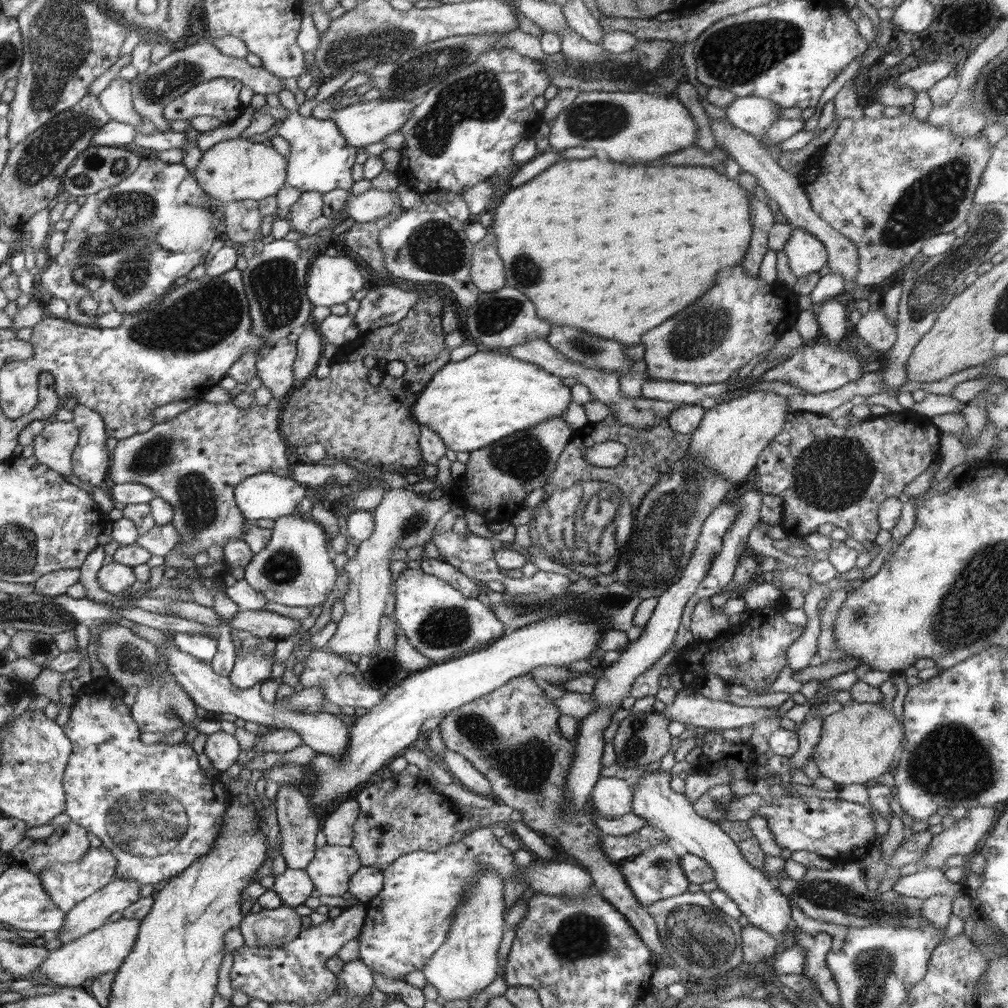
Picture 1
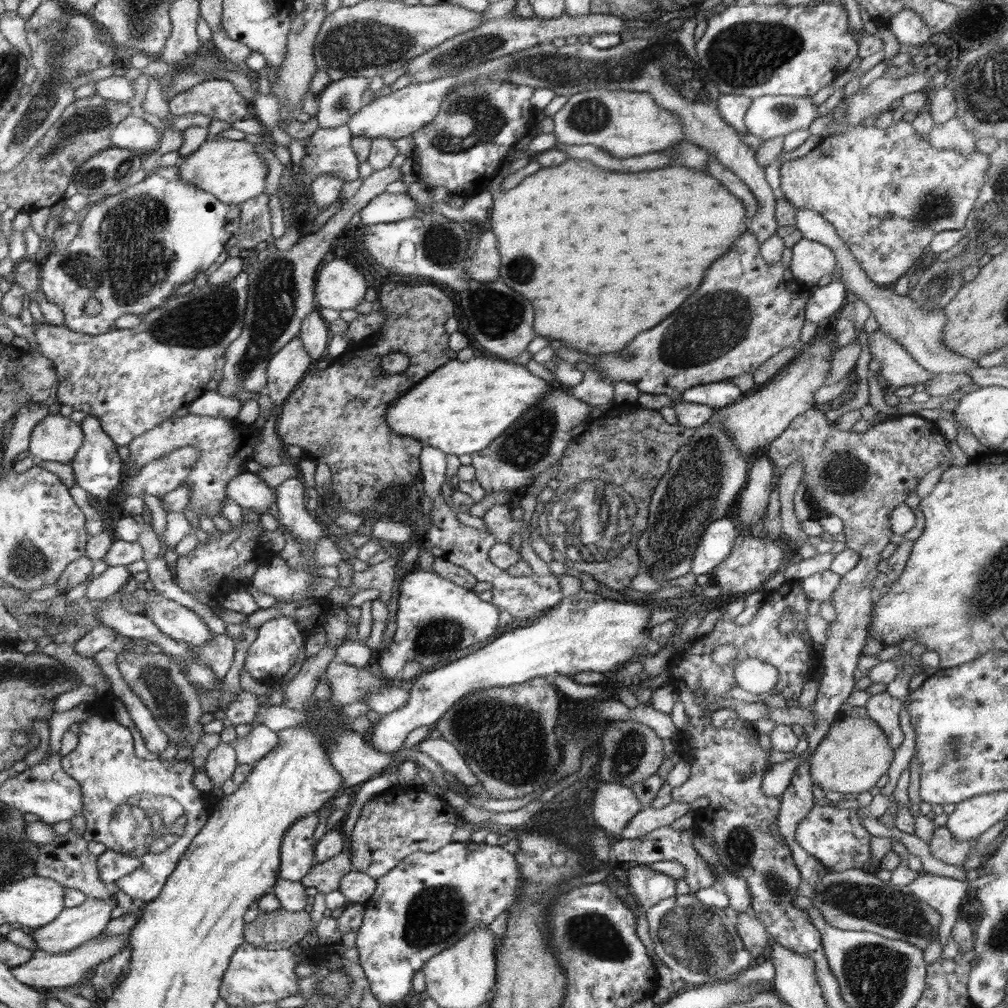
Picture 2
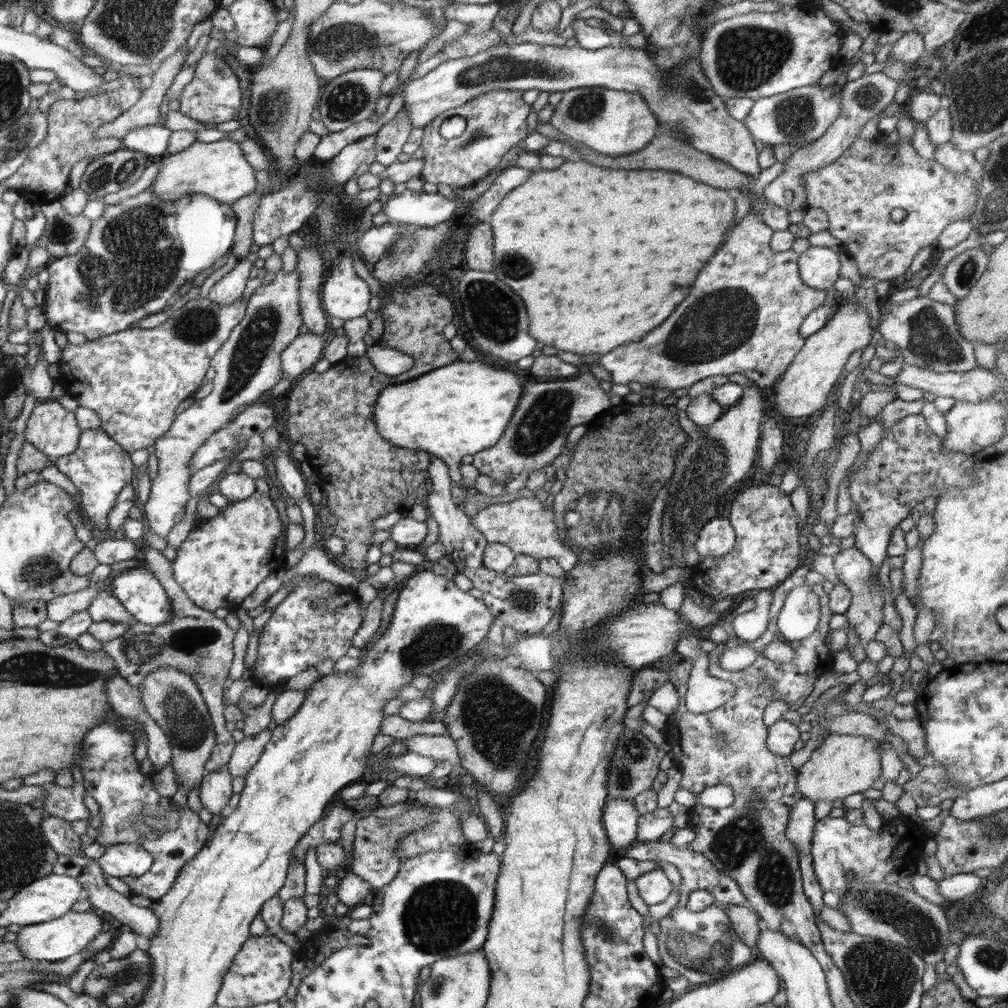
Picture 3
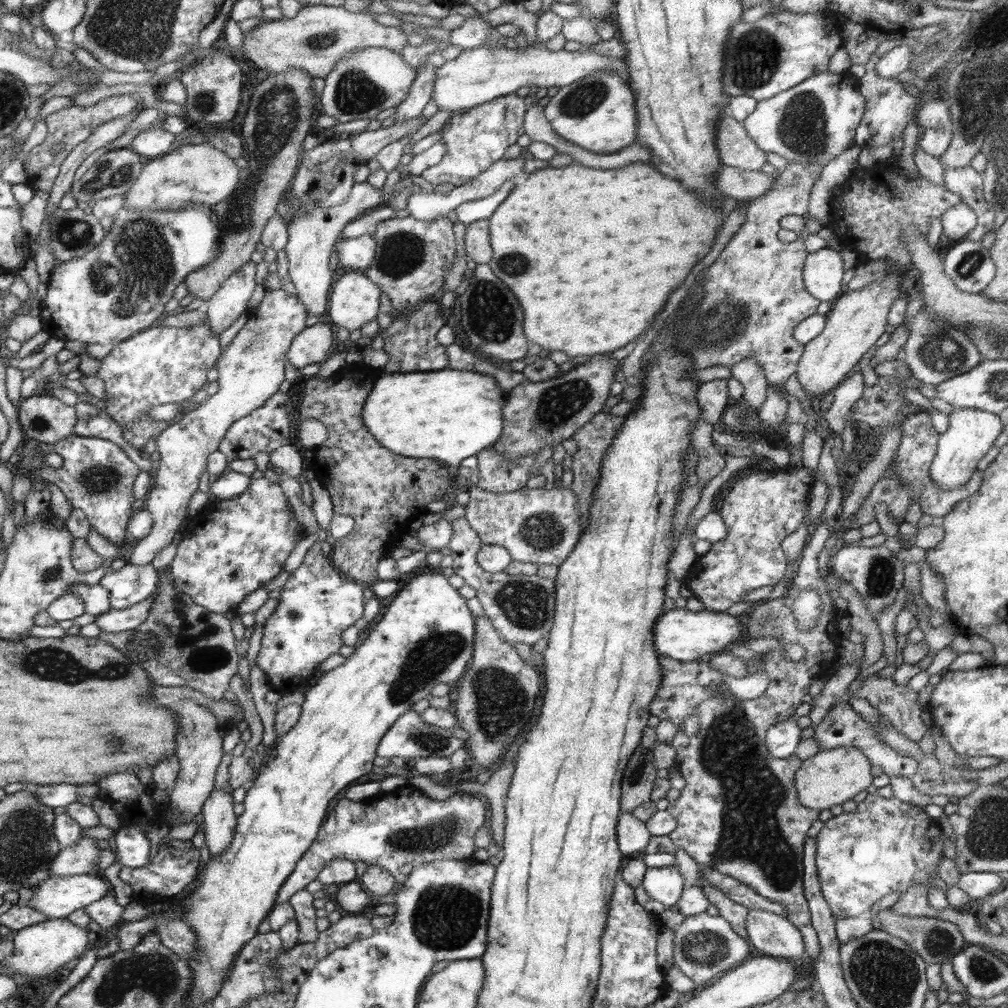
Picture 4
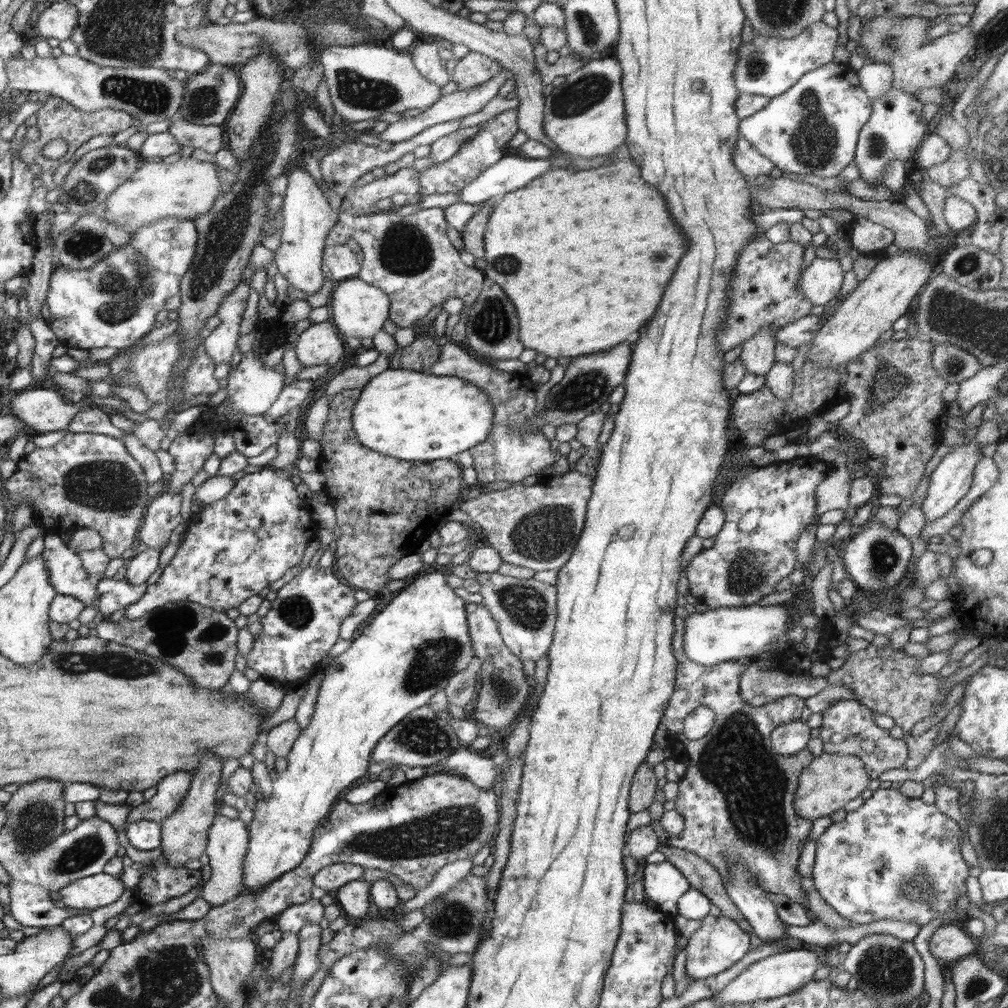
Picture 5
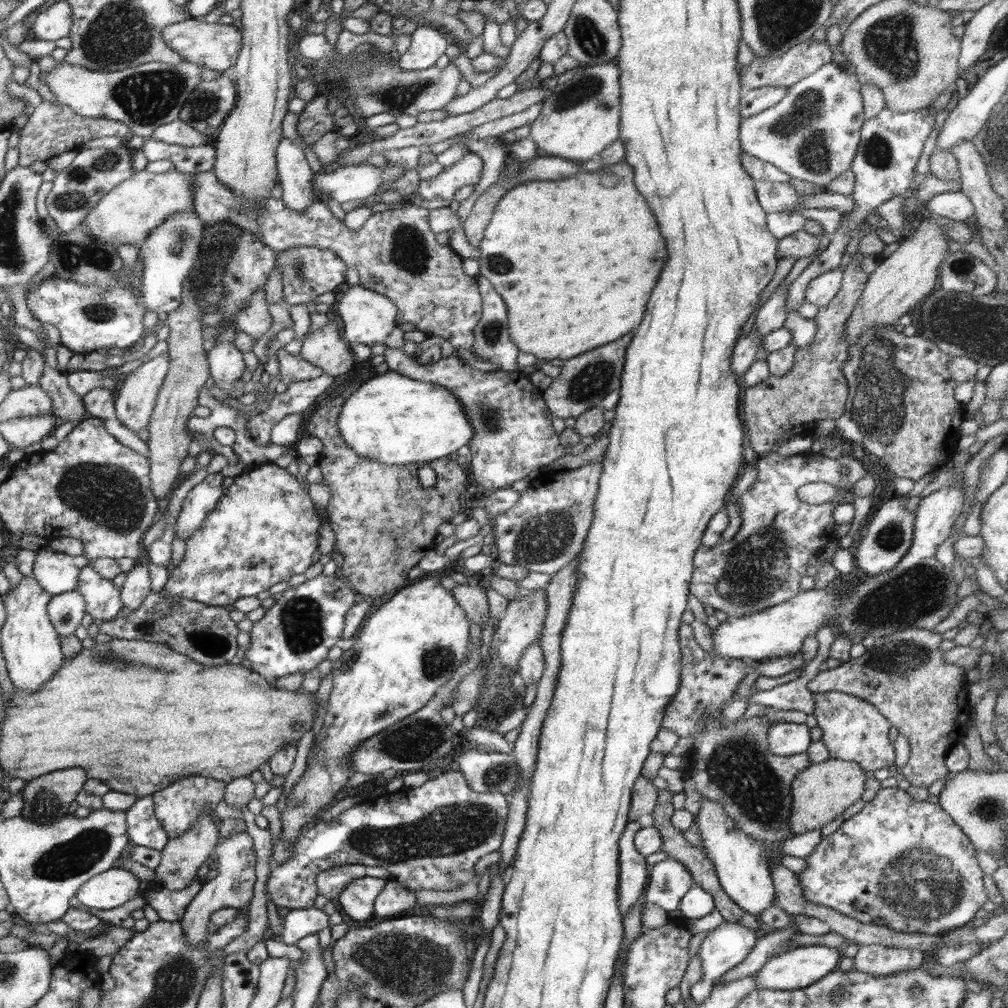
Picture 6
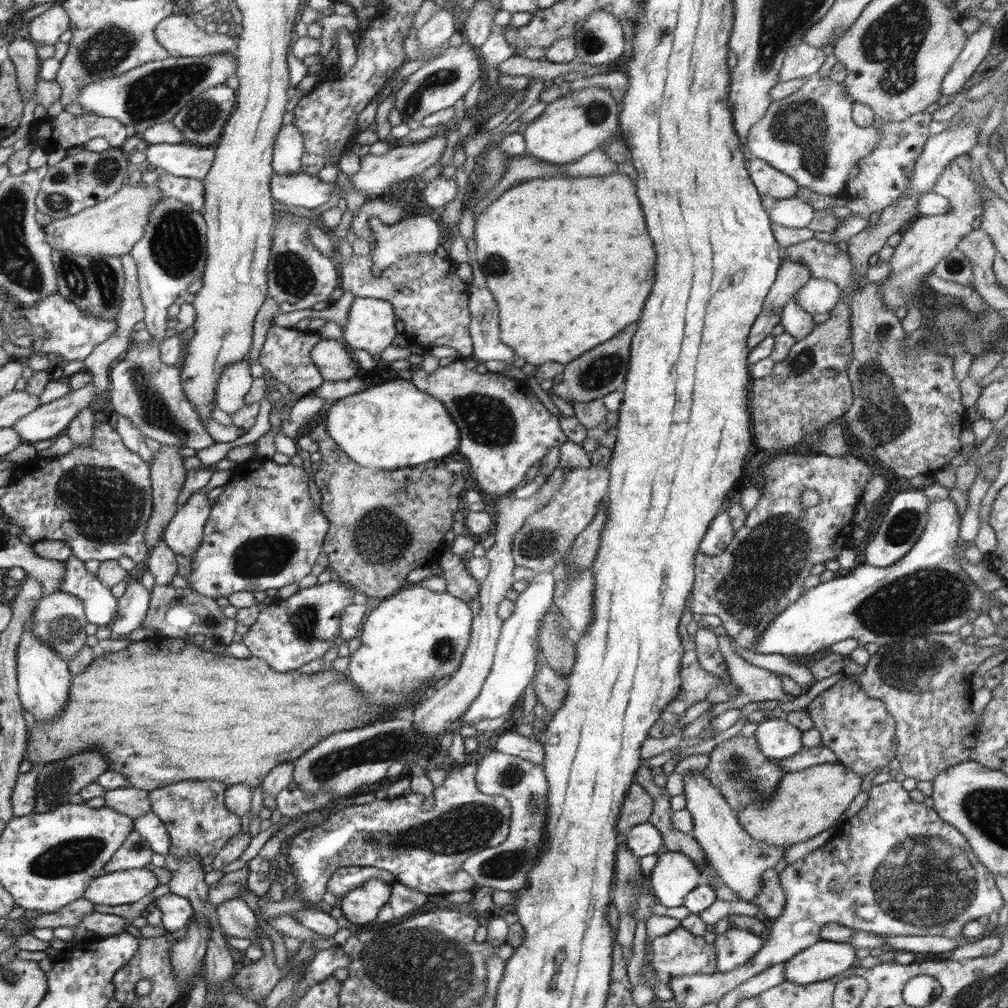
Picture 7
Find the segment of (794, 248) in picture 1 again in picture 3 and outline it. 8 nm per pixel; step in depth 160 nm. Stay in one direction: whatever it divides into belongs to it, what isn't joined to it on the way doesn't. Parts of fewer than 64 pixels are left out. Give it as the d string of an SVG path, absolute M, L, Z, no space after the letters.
M810 246L798 256L800 278L809 288L829 291L839 278L840 254L830 248Z

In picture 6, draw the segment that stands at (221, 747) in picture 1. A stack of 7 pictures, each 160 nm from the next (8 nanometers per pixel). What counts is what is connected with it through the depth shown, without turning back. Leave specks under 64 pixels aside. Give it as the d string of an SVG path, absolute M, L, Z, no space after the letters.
M238 832L230 837L221 838L214 847L218 862L213 865L218 869L215 878L203 882L202 888L188 904L187 910L180 919L183 931L187 935L187 944L191 948L203 948L209 939L208 922L213 912L223 908L244 908L250 904L253 897L256 854L254 853L253 838L246 832Z

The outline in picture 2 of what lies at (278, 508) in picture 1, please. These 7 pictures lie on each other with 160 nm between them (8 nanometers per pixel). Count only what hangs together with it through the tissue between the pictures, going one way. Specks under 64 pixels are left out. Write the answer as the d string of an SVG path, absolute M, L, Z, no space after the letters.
M247 471L227 484L227 498L243 509L266 514L276 500L275 488L270 488L256 473Z

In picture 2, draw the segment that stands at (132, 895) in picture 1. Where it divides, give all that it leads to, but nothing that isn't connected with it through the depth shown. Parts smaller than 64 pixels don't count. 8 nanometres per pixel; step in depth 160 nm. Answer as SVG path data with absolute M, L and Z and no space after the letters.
M112 892L111 898L105 898L105 900L90 898L74 908L65 907L65 910L56 920L46 926L29 931L30 936L36 942L37 949L48 954L64 954L76 950L83 944L90 942L92 938L96 938L106 928L108 914L112 912L112 909L116 908L116 904L117 900Z

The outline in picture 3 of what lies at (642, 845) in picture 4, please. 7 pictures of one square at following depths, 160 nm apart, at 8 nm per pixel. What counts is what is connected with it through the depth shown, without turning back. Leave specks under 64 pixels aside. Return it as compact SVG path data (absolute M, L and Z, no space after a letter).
M610 799L603 810L603 825L606 829L610 846L622 852L637 840L639 812L628 799Z

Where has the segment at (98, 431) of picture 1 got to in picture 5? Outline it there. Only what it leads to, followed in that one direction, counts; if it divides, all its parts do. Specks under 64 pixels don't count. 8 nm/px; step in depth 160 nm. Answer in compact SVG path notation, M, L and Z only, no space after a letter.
M68 431L59 443L52 447L39 448L24 456L17 462L15 473L2 481L8 493L10 504L19 508L20 502L29 502L34 511L35 521L42 525L45 534L68 532L79 528L94 528L103 538L101 549L111 558L120 558L140 534L144 512L151 502L146 493L148 476L141 464L127 451L123 440L96 433L75 433Z

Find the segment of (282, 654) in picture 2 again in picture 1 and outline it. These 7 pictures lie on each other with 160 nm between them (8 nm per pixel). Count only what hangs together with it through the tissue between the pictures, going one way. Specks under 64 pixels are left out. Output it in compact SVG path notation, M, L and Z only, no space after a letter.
M262 647L238 648L234 667L228 678L238 688L252 688L252 685L268 681L272 677L274 662L274 652L272 656L266 656Z

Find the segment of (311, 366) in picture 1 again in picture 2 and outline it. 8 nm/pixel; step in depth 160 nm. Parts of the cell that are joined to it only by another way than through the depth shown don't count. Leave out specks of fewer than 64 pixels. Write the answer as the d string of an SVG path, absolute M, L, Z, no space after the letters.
M312 310L307 319L303 320L303 330L300 331L298 338L312 357L314 364L328 354L327 344L332 337L328 325L318 310Z

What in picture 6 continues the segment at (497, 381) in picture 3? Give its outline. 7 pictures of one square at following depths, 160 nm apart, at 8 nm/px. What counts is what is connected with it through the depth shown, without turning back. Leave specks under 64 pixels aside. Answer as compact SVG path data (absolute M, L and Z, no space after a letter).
M392 370L369 377L366 384L346 396L339 412L338 425L344 442L358 456L390 465L425 464L444 457L454 457L456 451L466 446L473 435L464 409L448 389L438 384L412 380Z

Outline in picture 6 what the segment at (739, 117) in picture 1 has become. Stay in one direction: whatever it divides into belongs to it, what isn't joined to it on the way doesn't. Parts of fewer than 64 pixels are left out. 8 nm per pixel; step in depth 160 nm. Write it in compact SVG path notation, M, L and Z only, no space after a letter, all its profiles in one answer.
M834 62L824 64L814 74L793 84L786 96L772 108L741 119L739 139L743 152L768 162L785 172L789 177L816 184L821 190L851 168L857 148L860 146L863 117L863 96L855 74L845 73Z

